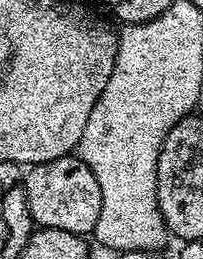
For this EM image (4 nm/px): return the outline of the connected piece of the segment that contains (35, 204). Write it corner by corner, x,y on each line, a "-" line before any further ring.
71,155
29,166
24,173
24,188
30,220
35,226
79,235
94,233
96,219
100,219
100,183
96,183
92,167
88,167
81,157

